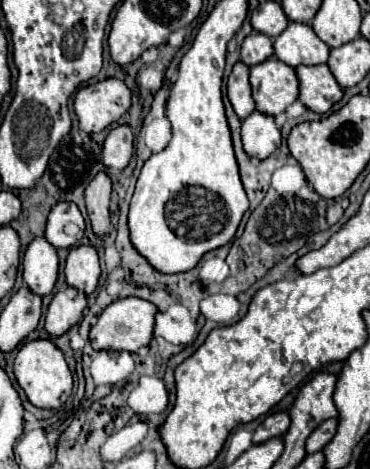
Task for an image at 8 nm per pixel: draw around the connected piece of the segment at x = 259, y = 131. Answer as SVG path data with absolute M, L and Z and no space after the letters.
M255 110L249 118L243 120L241 140L249 158L265 160L281 146L281 132L271 116Z

